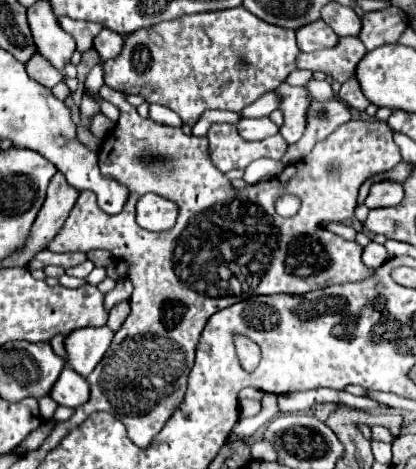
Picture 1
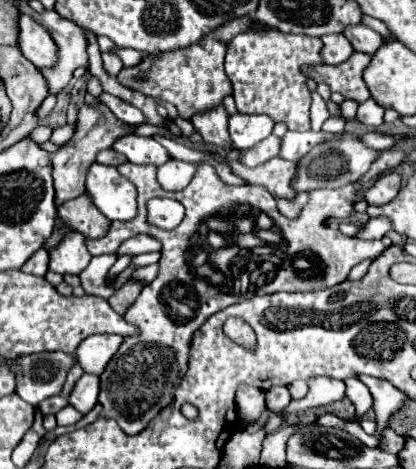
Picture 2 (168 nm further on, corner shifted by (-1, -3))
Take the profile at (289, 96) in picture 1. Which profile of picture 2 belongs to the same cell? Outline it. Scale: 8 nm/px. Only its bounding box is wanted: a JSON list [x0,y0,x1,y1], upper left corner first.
[225,28,321,130]

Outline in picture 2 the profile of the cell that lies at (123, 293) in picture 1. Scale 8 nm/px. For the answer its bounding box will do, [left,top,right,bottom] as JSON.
[131,264,159,284]

